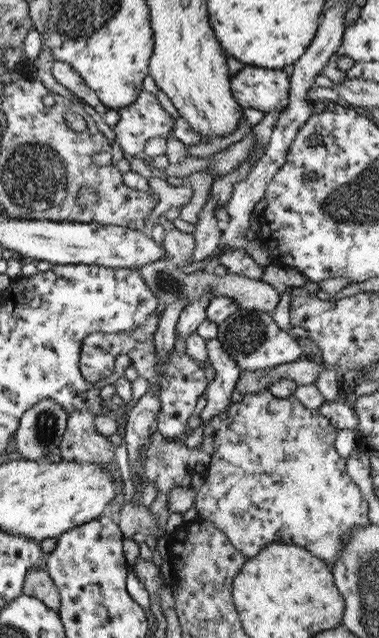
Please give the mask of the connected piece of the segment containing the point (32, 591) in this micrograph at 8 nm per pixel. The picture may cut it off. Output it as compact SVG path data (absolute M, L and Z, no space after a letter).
M31 568L24 577L23 595L37 598L47 608L57 611L60 606L58 592L45 569Z

